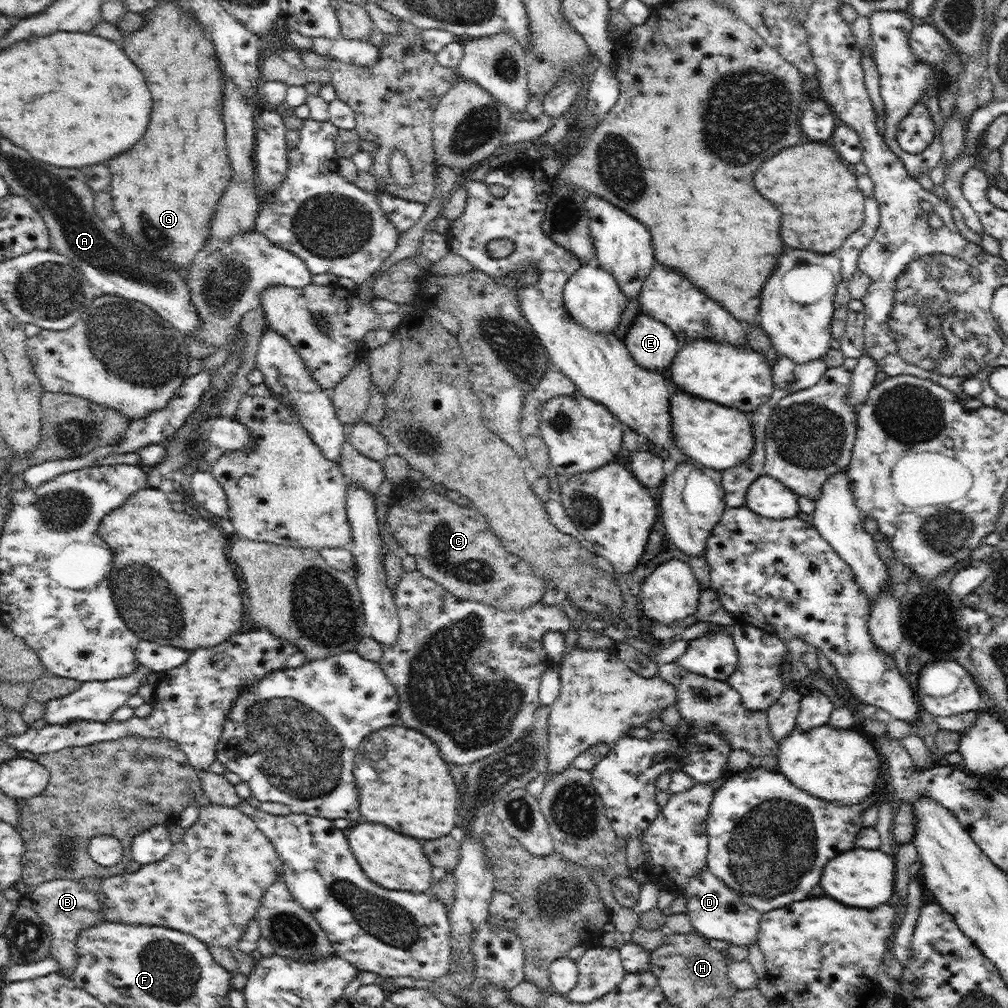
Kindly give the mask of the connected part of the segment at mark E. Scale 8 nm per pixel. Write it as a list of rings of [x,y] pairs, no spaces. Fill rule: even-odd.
[[[641,312],[623,341],[640,366],[658,372],[671,366],[680,349],[672,330],[663,322]]]

